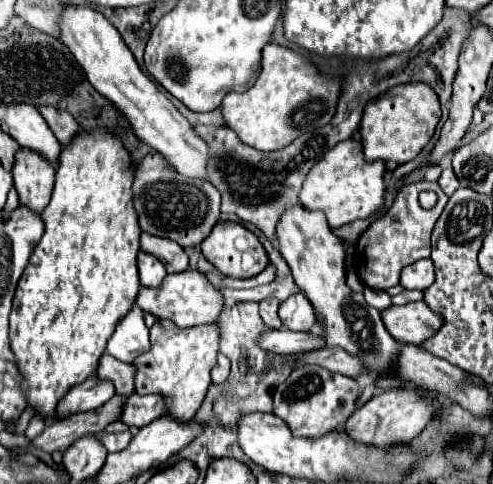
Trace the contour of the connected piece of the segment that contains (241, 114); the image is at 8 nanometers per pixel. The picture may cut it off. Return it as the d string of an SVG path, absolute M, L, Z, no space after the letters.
M268 43L262 51L262 69L256 83L244 93L230 93L222 101L224 125L230 127L242 143L258 151L278 151L298 135L324 127L336 111L340 83L322 77L302 55Z

